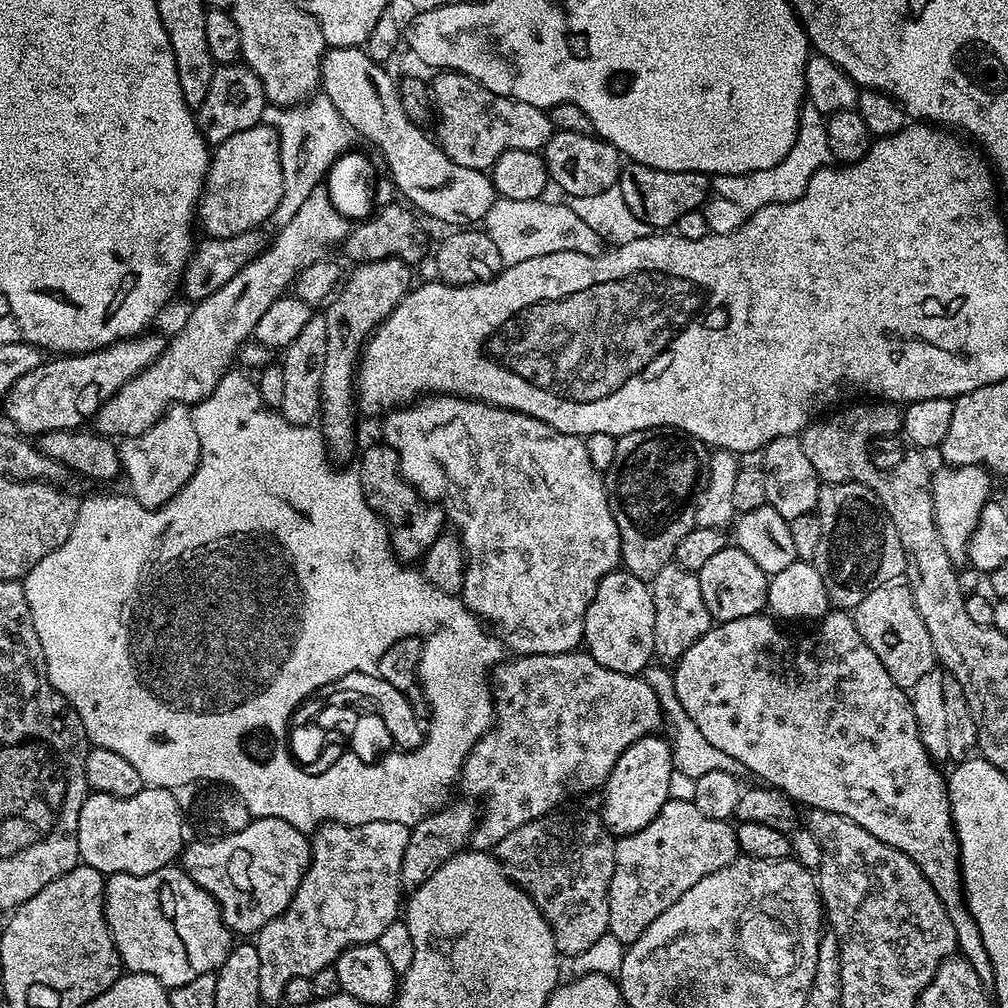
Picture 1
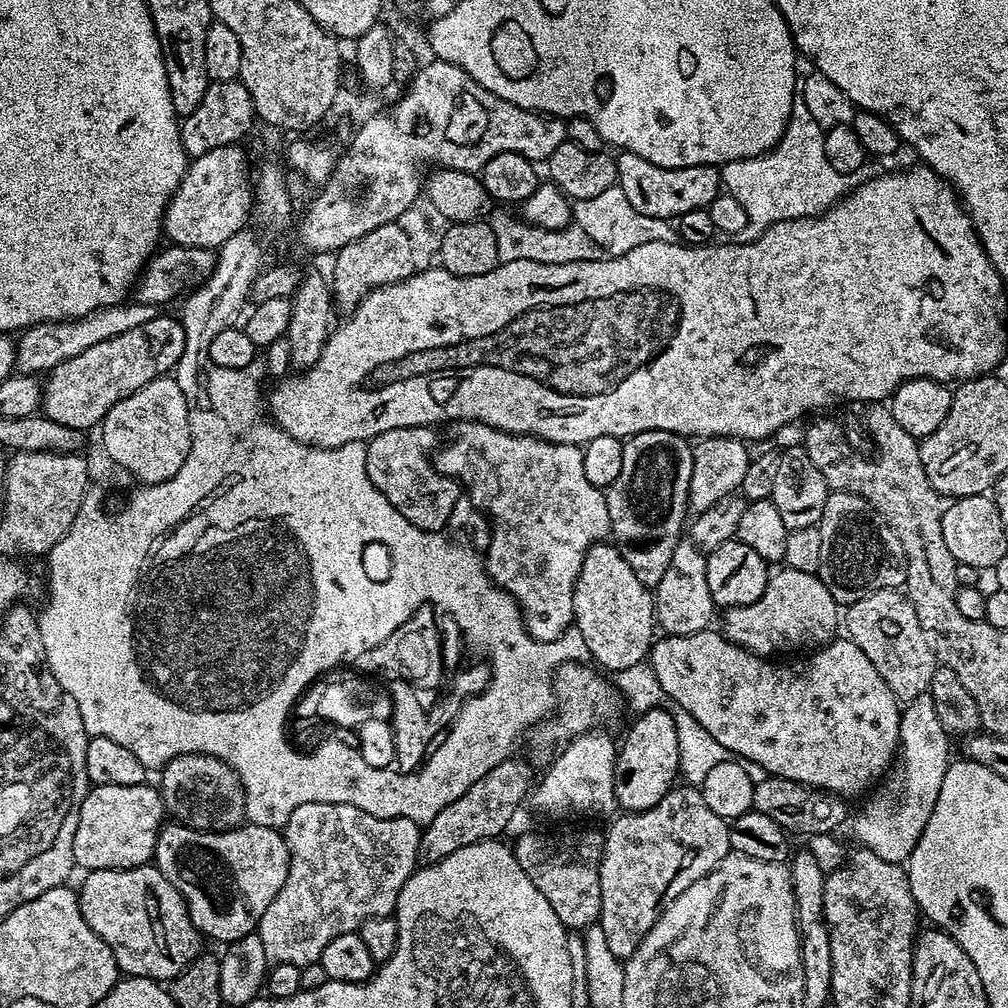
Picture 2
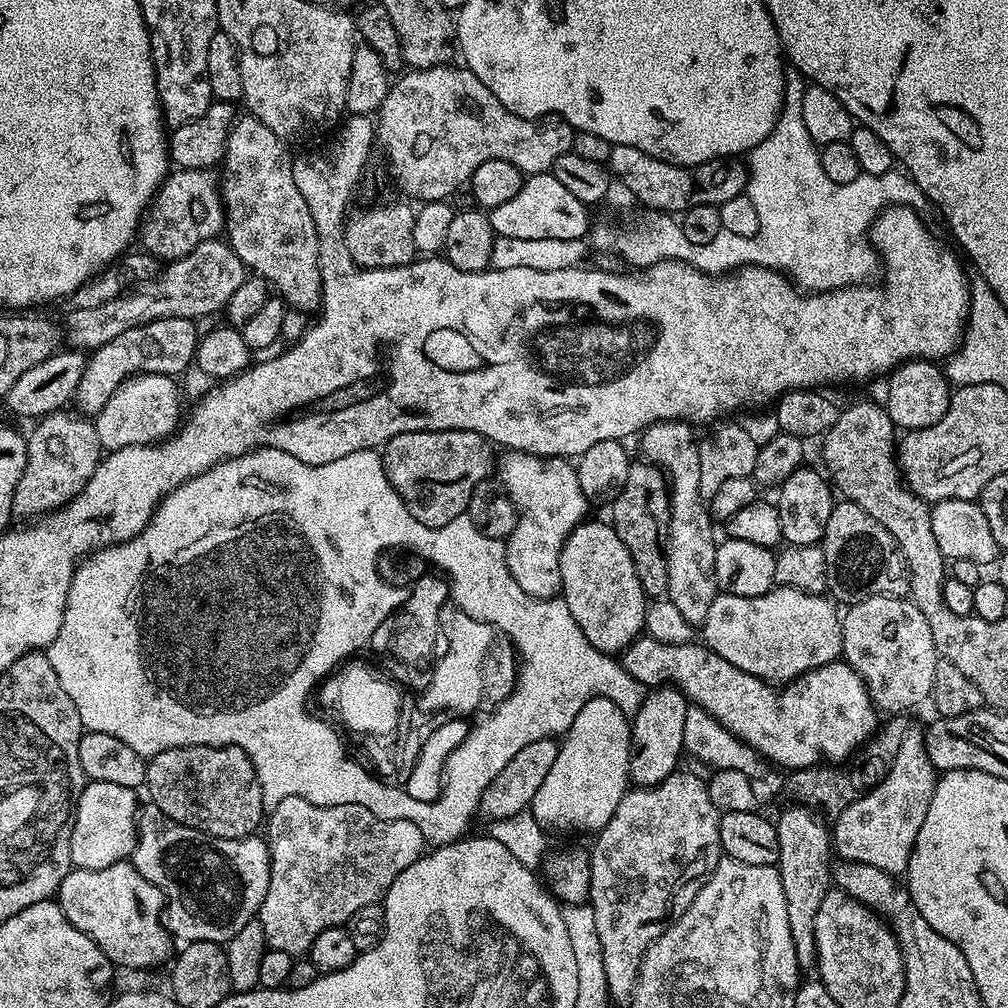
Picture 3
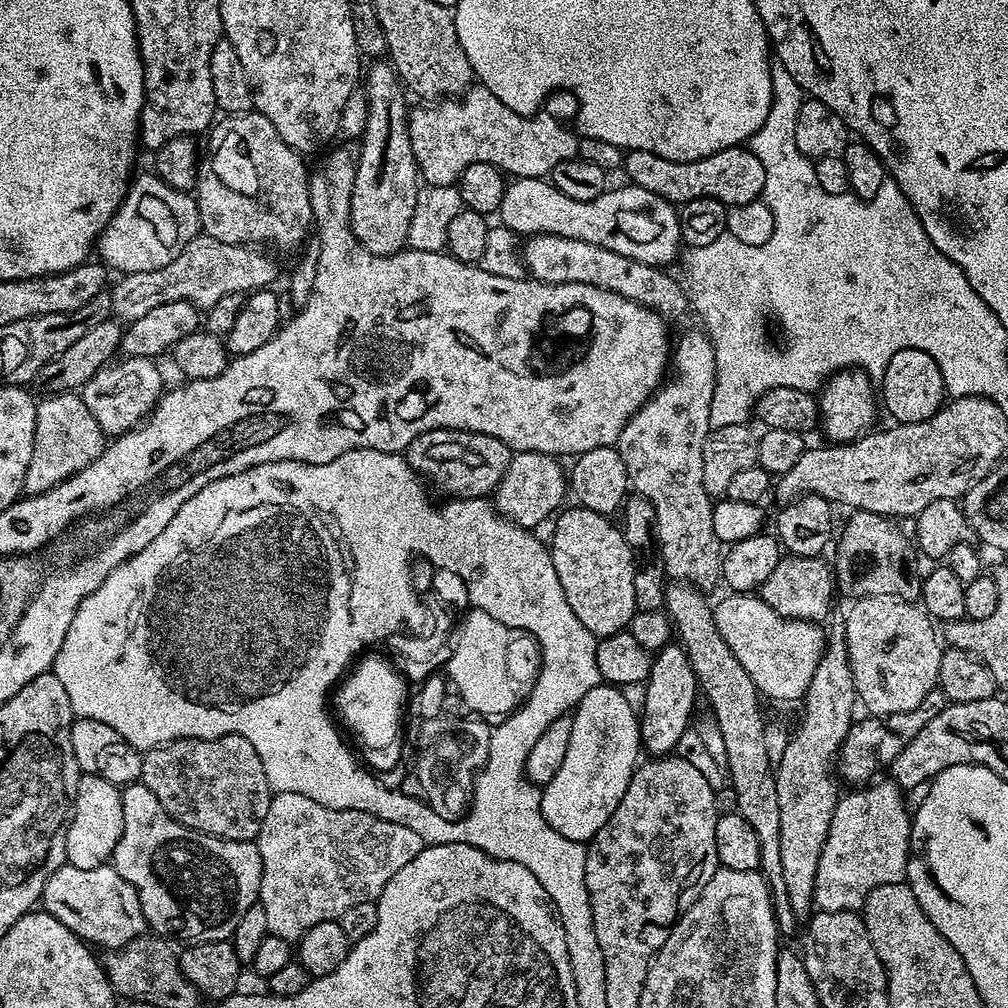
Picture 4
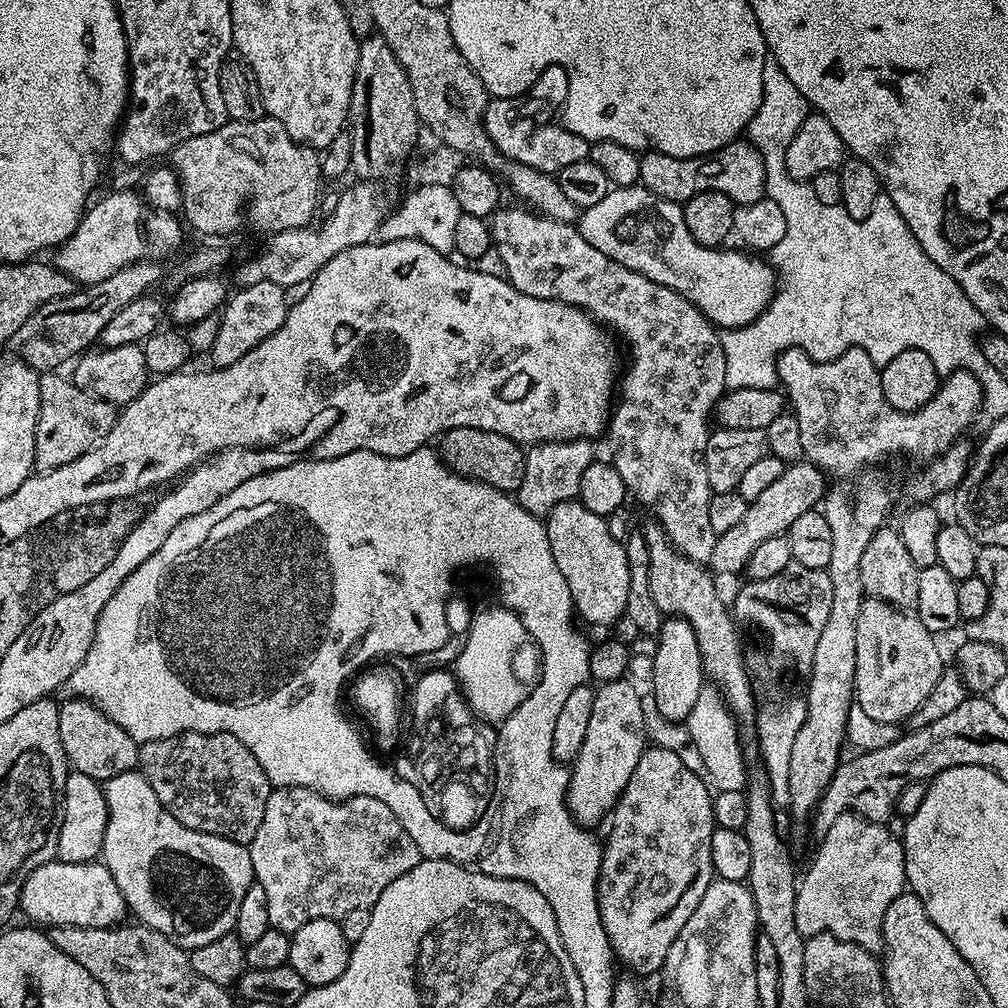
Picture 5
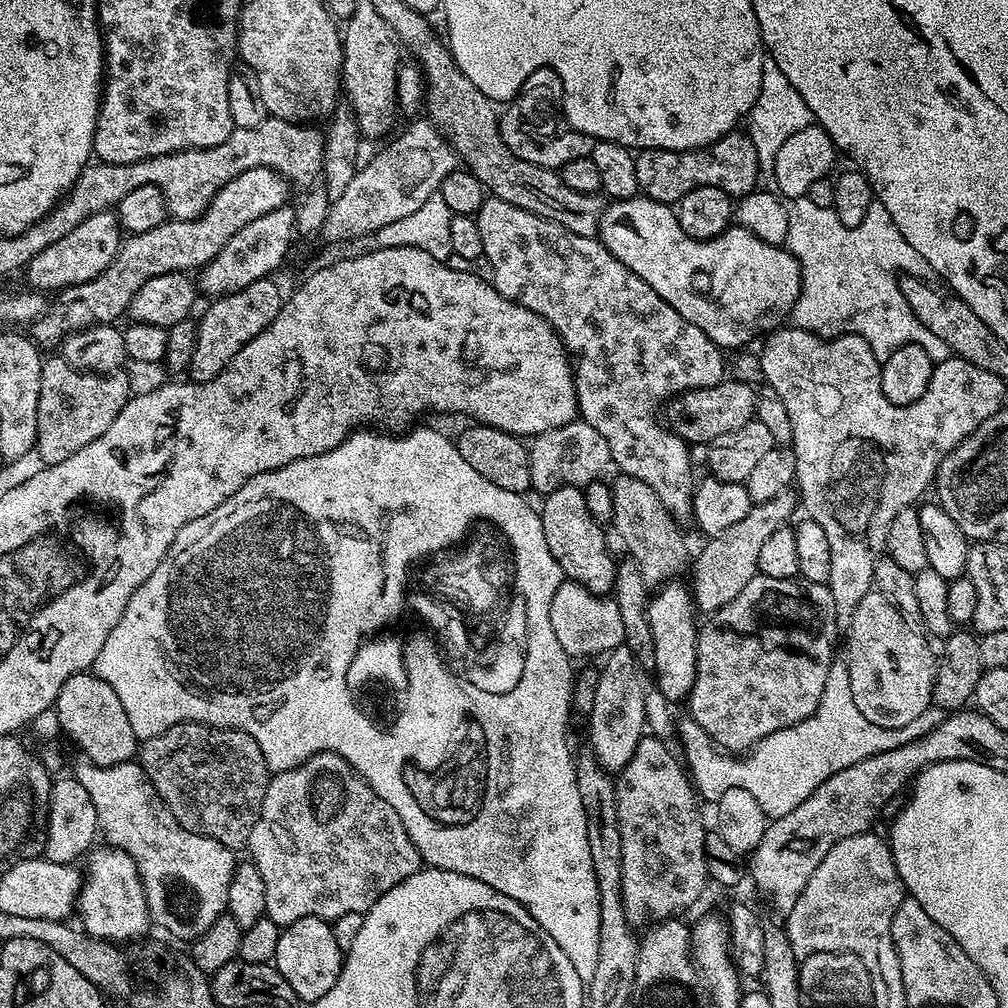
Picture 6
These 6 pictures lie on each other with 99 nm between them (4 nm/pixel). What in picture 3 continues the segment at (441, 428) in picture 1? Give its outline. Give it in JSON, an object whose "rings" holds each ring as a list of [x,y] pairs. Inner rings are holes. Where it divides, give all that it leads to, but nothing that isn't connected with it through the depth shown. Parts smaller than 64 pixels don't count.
{"rings":[[[511,450],[499,457],[500,484],[503,495],[507,496],[516,505],[518,513],[514,530],[506,537],[504,545],[504,561],[508,564],[510,574],[514,574],[514,582],[536,598],[551,600],[560,592],[560,555],[562,546],[568,535],[583,524],[589,515],[590,502],[586,494],[582,494],[582,486],[578,486],[578,474],[575,467],[567,459],[558,456],[535,456],[525,452]]]}

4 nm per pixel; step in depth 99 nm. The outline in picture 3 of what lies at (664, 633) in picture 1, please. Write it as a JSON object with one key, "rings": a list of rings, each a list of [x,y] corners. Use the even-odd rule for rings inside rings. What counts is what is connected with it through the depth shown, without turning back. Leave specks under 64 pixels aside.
{"rings":[[[658,420],[639,433],[640,452],[645,461],[655,464],[666,474],[670,498],[670,522],[668,523],[668,583],[667,599],[678,606],[686,622],[700,626],[709,613],[710,604],[717,596],[714,578],[714,558],[718,535],[712,529],[714,517],[709,505],[698,490],[698,436],[692,433],[693,425],[683,420]]]}

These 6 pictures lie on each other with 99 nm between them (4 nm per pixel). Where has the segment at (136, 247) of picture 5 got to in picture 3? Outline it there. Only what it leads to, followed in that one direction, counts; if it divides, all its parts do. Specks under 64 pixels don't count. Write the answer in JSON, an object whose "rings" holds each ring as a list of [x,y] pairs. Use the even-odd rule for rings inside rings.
{"rings":[[[182,168],[173,171],[161,184],[150,210],[144,214],[138,240],[139,243],[144,243],[141,244],[143,251],[161,262],[171,262],[190,254],[194,246],[217,239],[225,228],[224,201],[220,199],[217,173],[207,168],[202,170]]]}

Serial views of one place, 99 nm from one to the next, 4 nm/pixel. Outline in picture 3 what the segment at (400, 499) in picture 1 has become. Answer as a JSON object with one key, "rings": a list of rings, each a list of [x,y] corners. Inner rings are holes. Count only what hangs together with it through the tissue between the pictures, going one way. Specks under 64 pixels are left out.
{"rings":[[[442,430],[441,432],[407,432],[390,438],[382,445],[384,458],[384,469],[386,478],[398,490],[406,510],[431,528],[446,526],[454,518],[465,515],[468,510],[468,503],[474,494],[474,490],[480,484],[485,483],[489,478],[488,471],[493,471],[494,456],[492,460],[493,445],[476,432],[463,432],[462,430]]]}

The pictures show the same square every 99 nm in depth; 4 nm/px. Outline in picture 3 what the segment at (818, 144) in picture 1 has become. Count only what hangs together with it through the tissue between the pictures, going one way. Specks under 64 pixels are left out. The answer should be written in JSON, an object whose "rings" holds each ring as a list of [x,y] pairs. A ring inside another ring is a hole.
{"rings":[[[788,66],[784,69],[784,105],[780,111],[778,122],[774,126],[774,130],[770,130],[770,134],[766,134],[766,138],[762,138],[762,142],[758,142],[758,146],[754,146],[746,153],[746,167],[748,169],[748,187],[746,194],[750,198],[751,205],[754,206],[755,213],[758,214],[758,230],[752,237],[747,240],[736,240],[736,234],[731,236],[720,236],[720,256],[728,256],[728,260],[724,260],[724,271],[726,274],[731,273],[737,268],[745,266],[755,266],[758,268],[771,268],[773,272],[779,272],[788,277],[789,281],[797,289],[803,290],[808,294],[818,292],[830,292],[834,288],[842,288],[845,286],[860,286],[870,279],[880,266],[879,257],[876,255],[875,249],[868,241],[872,221],[889,206],[907,206],[917,210],[925,207],[924,192],[913,182],[912,177],[904,170],[893,170],[886,174],[878,174],[877,176],[865,176],[861,174],[858,178],[854,178],[854,182],[846,182],[839,184],[838,182],[830,182],[830,178],[826,174],[826,170],[822,170],[822,162],[820,161],[820,148],[810,138],[810,134],[806,131],[806,122],[802,122],[802,94],[806,87],[804,75],[794,67]]]}

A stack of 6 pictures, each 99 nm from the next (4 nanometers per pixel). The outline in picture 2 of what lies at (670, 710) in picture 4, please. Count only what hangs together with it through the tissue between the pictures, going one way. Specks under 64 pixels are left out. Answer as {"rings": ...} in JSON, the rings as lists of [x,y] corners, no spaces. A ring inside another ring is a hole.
{"rings":[[[664,706],[649,708],[635,718],[624,741],[619,741],[614,766],[614,794],[624,812],[650,810],[668,792],[680,770],[680,739],[671,711]]]}

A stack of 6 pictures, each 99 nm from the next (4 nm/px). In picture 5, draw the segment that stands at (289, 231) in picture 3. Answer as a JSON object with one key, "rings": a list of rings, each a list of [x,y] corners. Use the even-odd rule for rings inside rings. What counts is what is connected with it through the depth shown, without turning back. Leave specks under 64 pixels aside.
{"rings":[[[265,118],[254,122],[229,120],[210,134],[186,138],[170,153],[170,166],[180,174],[183,219],[187,227],[204,236],[228,236],[244,224],[244,207],[248,204],[248,220],[264,234],[283,232],[285,228],[306,228],[313,223],[316,195],[320,192],[321,153],[298,143],[282,126],[282,122]]]}

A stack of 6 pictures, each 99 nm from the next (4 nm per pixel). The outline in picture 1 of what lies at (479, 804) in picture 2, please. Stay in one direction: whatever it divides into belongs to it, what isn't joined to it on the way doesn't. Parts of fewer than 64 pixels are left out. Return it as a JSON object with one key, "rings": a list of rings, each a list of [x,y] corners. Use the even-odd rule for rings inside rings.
{"rings":[[[460,798],[445,808],[429,811],[416,824],[411,825],[406,842],[406,854],[402,854],[402,870],[400,882],[405,889],[417,888],[434,870],[438,870],[451,856],[465,851],[471,841],[472,831],[476,829],[478,808],[471,799]],[[476,807],[476,808],[475,808]]]}

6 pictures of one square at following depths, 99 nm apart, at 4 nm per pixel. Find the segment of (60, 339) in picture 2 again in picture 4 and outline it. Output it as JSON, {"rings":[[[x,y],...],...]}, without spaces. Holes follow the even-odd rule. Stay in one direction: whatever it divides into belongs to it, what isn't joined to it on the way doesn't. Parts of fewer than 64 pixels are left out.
{"rings":[[[203,234],[195,236],[170,262],[170,266],[162,266],[162,270],[146,270],[145,272],[129,272],[111,289],[112,316],[121,325],[133,324],[142,314],[150,314],[150,310],[158,310],[158,306],[166,306],[170,302],[190,302],[198,310],[207,310],[218,302],[218,298],[226,298],[226,294],[251,294],[272,286],[276,280],[276,264],[267,256],[267,251],[246,244],[227,244]]]}

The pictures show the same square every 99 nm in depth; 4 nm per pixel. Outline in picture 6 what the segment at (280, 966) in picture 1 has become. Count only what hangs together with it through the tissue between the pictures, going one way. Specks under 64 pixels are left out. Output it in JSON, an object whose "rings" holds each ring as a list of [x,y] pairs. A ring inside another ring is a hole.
{"rings":[[[320,752],[317,756],[311,756],[304,764],[299,764],[297,768],[275,773],[269,779],[266,798],[262,802],[258,822],[248,839],[246,852],[247,855],[252,855],[249,856],[251,863],[258,866],[258,874],[262,874],[262,883],[266,885],[265,917],[281,926],[298,922],[298,918],[310,918],[311,916],[331,922],[342,914],[366,913],[370,910],[370,906],[374,906],[374,902],[378,902],[378,898],[383,892],[398,886],[398,882],[410,878],[410,874],[420,871],[422,867],[418,850],[414,846],[410,834],[406,834],[406,826],[402,826],[402,818],[398,818],[398,814],[394,814],[394,806],[390,806],[390,802],[383,800],[336,752]]]}

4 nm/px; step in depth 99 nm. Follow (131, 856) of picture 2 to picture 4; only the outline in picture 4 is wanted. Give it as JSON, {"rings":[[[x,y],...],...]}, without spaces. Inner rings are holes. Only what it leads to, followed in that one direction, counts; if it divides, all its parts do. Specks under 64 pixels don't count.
{"rings":[[[81,775],[78,782],[76,807],[72,810],[72,821],[68,823],[66,834],[66,861],[78,866],[78,870],[94,870],[108,864],[112,852],[122,838],[122,792],[106,778]]]}

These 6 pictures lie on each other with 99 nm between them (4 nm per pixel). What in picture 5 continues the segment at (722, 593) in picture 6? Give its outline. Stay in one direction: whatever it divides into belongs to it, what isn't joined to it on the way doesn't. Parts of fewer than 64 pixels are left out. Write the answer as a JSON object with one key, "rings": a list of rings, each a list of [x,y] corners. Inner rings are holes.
{"rings":[[[792,462],[785,467],[784,473],[768,487],[758,498],[748,501],[746,514],[742,514],[742,522],[731,530],[719,533],[714,546],[714,554],[710,561],[713,573],[721,572],[724,576],[732,576],[735,572],[743,573],[748,567],[750,554],[766,542],[766,538],[783,536],[798,518],[798,514],[813,511],[823,501],[826,491],[826,476],[820,469],[807,462]]]}

